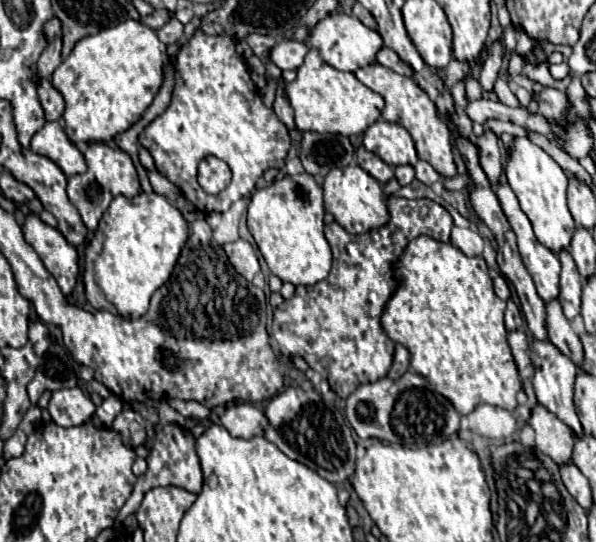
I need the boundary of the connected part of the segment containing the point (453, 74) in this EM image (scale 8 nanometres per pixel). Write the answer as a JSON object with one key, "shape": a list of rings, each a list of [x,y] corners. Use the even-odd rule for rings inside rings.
{"shape":[[[452,59],[452,61],[448,63],[446,71],[444,71],[446,83],[448,83],[448,85],[456,85],[458,81],[462,81],[462,79],[464,79],[464,69],[466,69],[466,65],[464,65],[464,63],[460,63],[460,61]]]}

